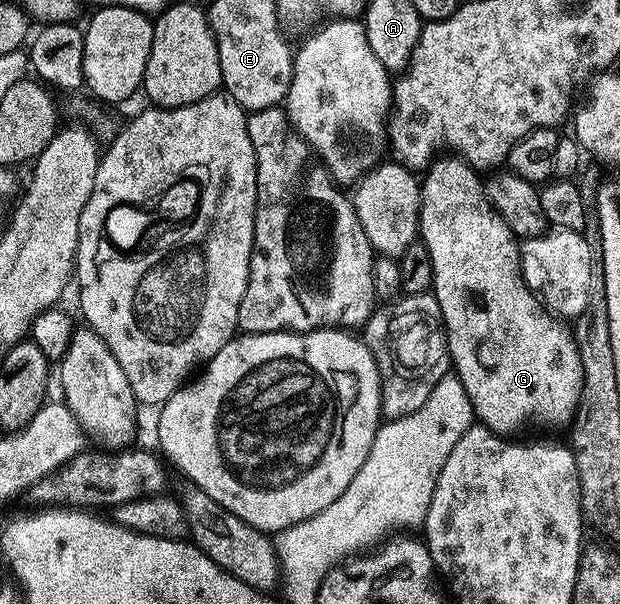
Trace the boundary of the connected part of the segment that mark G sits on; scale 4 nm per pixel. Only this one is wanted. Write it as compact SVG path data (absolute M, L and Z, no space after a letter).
M443 156L434 161L422 179L423 203L419 209L419 238L427 246L427 251L433 264L433 293L437 304L441 308L443 327L447 333L447 351L451 354L451 364L454 373L461 380L465 392L469 396L471 406L475 410L476 419L482 425L488 426L494 434L500 436L515 436L518 430L526 426L565 426L570 427L575 420L575 412L579 408L579 401L583 396L583 360L579 354L579 344L576 335L562 317L556 316L541 301L538 294L527 285L523 278L523 264L521 261L521 246L515 234L509 228L503 217L495 211L491 199L485 189L484 179L477 173L474 166L464 162L458 156Z

